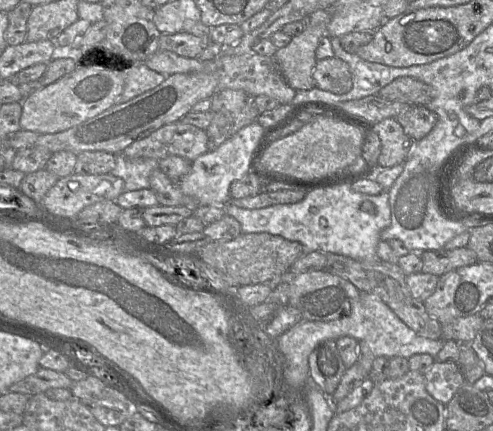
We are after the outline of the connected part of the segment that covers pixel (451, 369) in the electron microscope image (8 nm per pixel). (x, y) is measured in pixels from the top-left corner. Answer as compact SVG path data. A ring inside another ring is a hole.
M434 361L424 377L427 392L444 405L465 382L465 377L456 362Z

